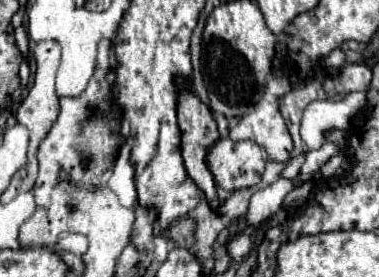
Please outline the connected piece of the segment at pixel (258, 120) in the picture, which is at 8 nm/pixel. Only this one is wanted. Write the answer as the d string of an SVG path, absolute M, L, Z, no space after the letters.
M272 77L268 83L266 83L266 91L264 91L264 97L262 101L254 107L252 113L248 113L238 125L232 127L232 139L234 141L240 141L240 139L250 139L250 141L256 141L272 161L288 161L290 159L290 151L292 151L292 139L290 139L290 133L286 129L286 123L280 115L280 109L278 109L278 99L284 97L286 93L292 91L292 85L286 77Z

